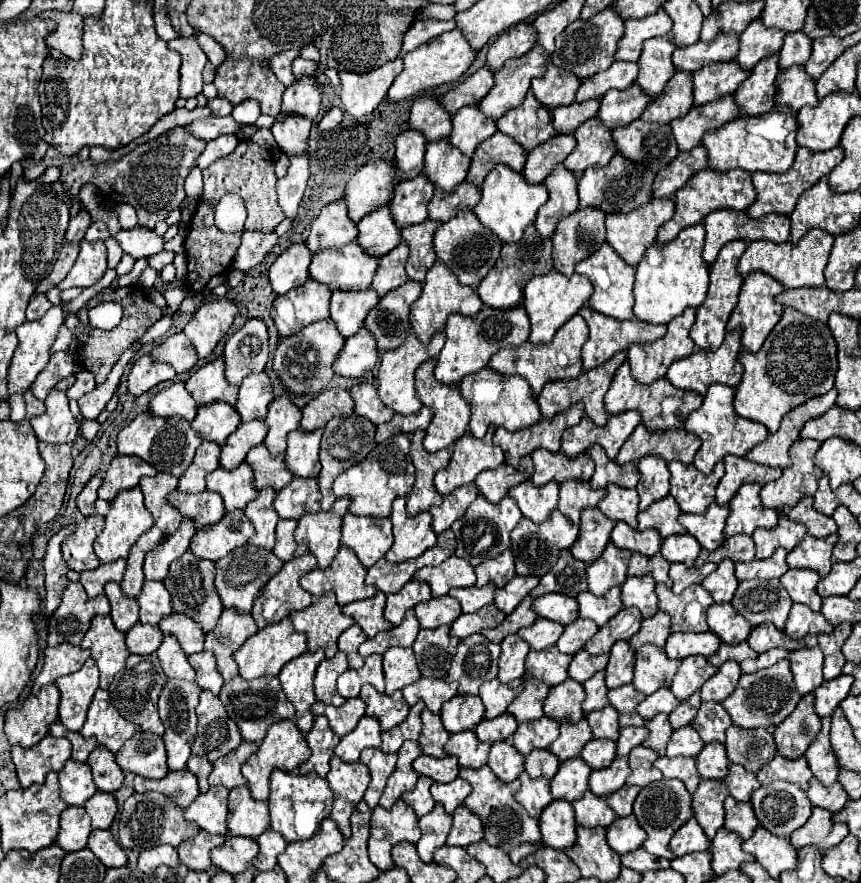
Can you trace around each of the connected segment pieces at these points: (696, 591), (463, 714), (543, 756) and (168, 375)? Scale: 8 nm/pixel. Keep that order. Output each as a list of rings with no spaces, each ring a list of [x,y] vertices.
[[[656,584],[658,608],[672,618],[672,632],[706,632],[706,610],[714,604],[710,592],[700,584],[686,588],[682,594],[672,594],[670,588]]]
[[[456,694],[442,706],[442,724],[450,734],[474,730],[484,720],[484,706],[478,696]]]
[[[534,750],[534,754],[526,756],[524,768],[530,778],[552,780],[556,770],[560,768],[560,762],[558,762],[558,758],[554,758],[554,754],[550,754],[550,750]]]
[[[144,354],[132,364],[132,370],[128,374],[128,392],[134,396],[140,396],[152,386],[172,380],[174,376],[176,372],[170,364],[156,362],[154,358],[150,358],[150,354]]]

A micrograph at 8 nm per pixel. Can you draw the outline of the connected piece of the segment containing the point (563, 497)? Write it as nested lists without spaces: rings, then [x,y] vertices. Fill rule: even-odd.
[[[562,482],[558,510],[570,520],[570,524],[580,524],[580,512],[586,507],[595,507],[606,496],[605,489],[592,490],[588,482]]]

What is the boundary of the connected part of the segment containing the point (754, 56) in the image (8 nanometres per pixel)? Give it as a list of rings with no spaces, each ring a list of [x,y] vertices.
[[[760,18],[750,22],[750,26],[740,34],[740,52],[736,56],[736,62],[744,70],[752,70],[762,58],[778,54],[784,42],[782,38],[782,30],[770,30],[762,26]]]

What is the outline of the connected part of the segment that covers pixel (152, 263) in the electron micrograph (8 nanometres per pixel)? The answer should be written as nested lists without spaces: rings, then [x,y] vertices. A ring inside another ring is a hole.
[[[162,250],[162,252],[158,252],[156,256],[150,256],[148,258],[148,266],[150,268],[154,268],[156,272],[160,272],[166,264],[170,264],[174,260],[174,254],[172,252],[168,252],[168,250]]]

